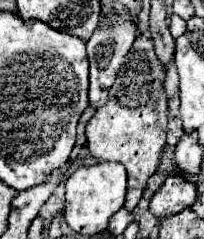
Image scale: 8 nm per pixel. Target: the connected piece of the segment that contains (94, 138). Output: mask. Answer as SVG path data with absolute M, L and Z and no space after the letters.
M143 32L135 38L125 66L121 68L121 72L117 74L115 84L109 90L109 100L103 108L99 108L95 112L95 116L91 118L91 122L87 124L87 148L91 152L93 158L97 160L115 160L121 162L127 170L127 198L125 198L125 206L129 212L137 206L137 202L141 200L141 194L145 190L147 180L155 174L161 154L163 154L163 146L165 146L165 132L167 132L167 92L163 88L165 82L165 66L161 66L155 50L153 50L153 42L151 42L151 34Z

